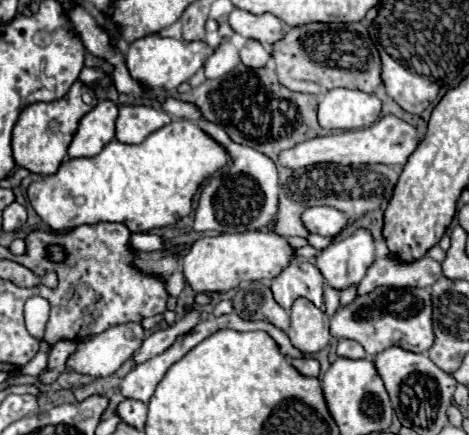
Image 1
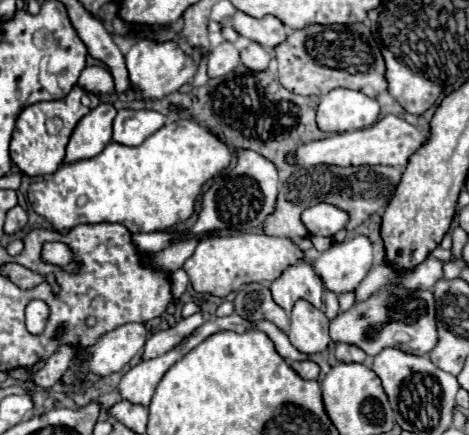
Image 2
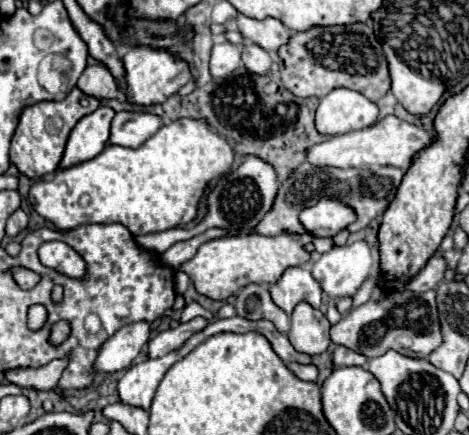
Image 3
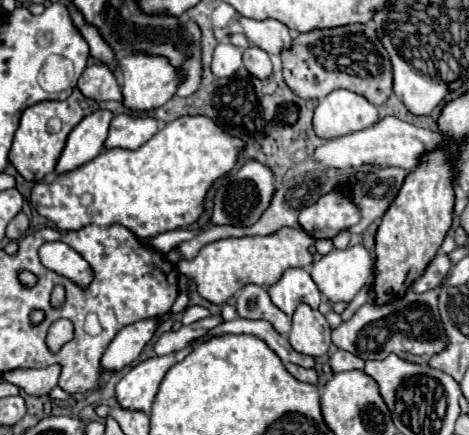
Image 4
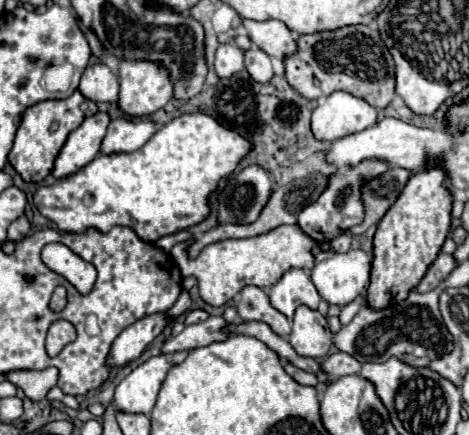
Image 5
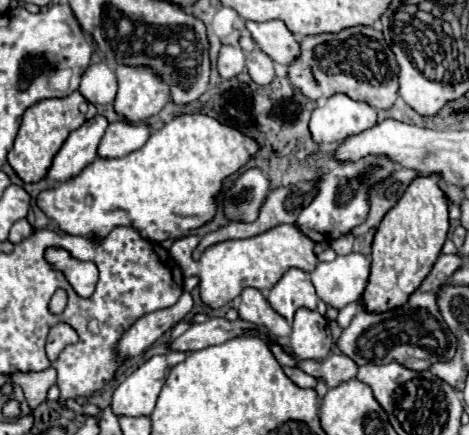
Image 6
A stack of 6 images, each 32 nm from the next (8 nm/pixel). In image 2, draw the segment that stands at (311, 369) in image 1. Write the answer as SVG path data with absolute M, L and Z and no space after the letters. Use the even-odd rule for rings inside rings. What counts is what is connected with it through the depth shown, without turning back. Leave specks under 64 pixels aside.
M310 360L308 362L290 362L290 368L304 380L316 380L318 372L320 372L318 364L314 364Z

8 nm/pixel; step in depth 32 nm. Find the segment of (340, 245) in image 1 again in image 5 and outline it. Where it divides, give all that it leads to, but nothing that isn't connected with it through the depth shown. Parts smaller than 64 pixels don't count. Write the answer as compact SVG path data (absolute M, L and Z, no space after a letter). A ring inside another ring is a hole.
M362 250L336 254L330 260L316 262L310 278L328 304L346 306L360 296L370 280L372 258Z

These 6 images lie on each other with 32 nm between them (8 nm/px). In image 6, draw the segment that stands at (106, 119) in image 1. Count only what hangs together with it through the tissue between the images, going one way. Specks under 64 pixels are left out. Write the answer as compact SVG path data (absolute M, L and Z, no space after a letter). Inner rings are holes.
M94 116L84 122L78 130L74 130L60 152L54 156L52 166L46 172L46 178L52 182L68 182L76 178L92 160L96 160L96 148L106 130L106 118Z

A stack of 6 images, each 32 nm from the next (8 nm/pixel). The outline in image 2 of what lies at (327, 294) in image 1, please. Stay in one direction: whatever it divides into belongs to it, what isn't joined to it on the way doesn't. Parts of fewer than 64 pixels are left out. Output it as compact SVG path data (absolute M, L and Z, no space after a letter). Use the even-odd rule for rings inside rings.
M328 290L324 292L324 304L326 306L326 316L330 320L338 318L338 298L332 296L332 292L328 292Z

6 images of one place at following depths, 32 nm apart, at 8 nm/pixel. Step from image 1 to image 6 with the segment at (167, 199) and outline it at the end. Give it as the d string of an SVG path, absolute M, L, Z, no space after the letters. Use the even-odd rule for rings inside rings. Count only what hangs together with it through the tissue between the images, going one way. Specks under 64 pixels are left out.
M206 114L178 116L172 122L164 124L158 132L152 132L142 148L130 152L124 158L96 158L70 182L40 192L36 202L46 212L46 216L56 220L58 226L68 234L78 234L90 240L102 240L112 232L112 228L130 224L144 238L160 244L164 240L176 240L188 234L190 230L196 230L212 222L216 216L216 198L222 190L222 182L234 172L238 172L242 166L246 166L250 158L258 154L258 150L260 144L256 140L244 136L232 126L220 124L218 120Z

